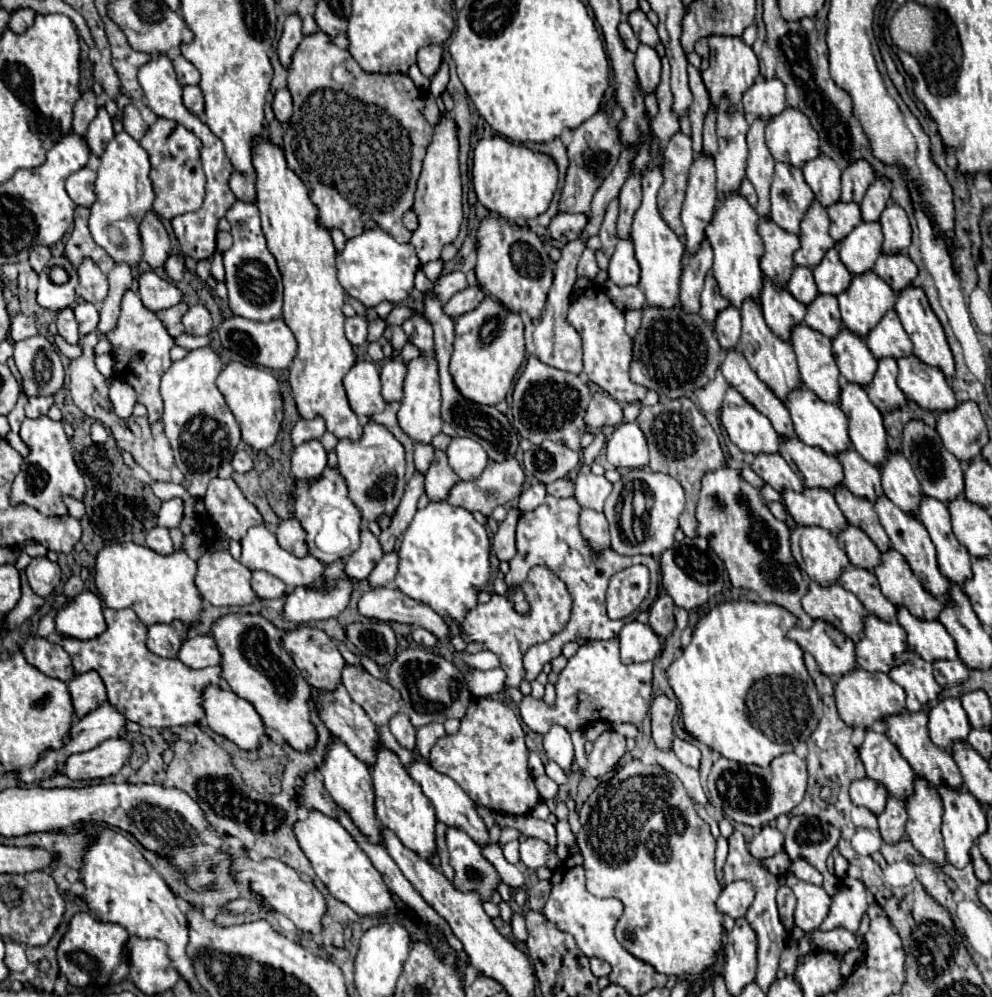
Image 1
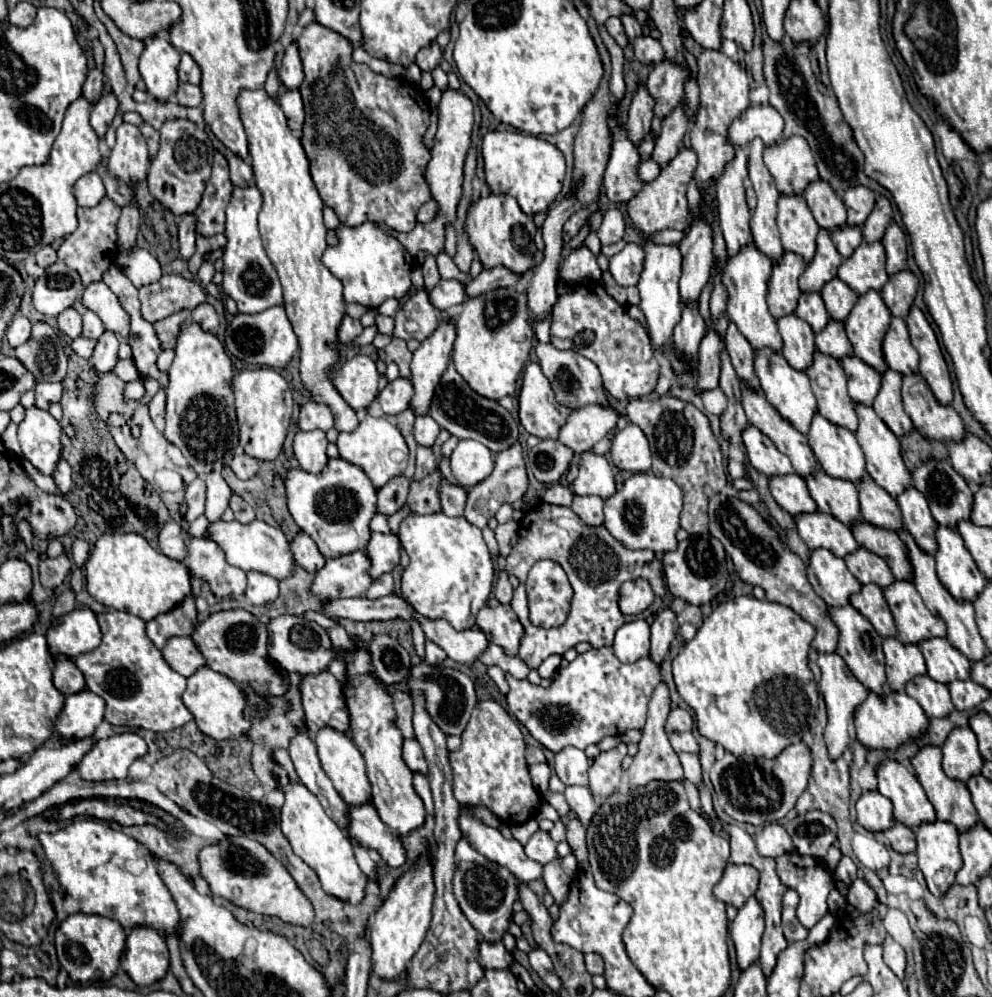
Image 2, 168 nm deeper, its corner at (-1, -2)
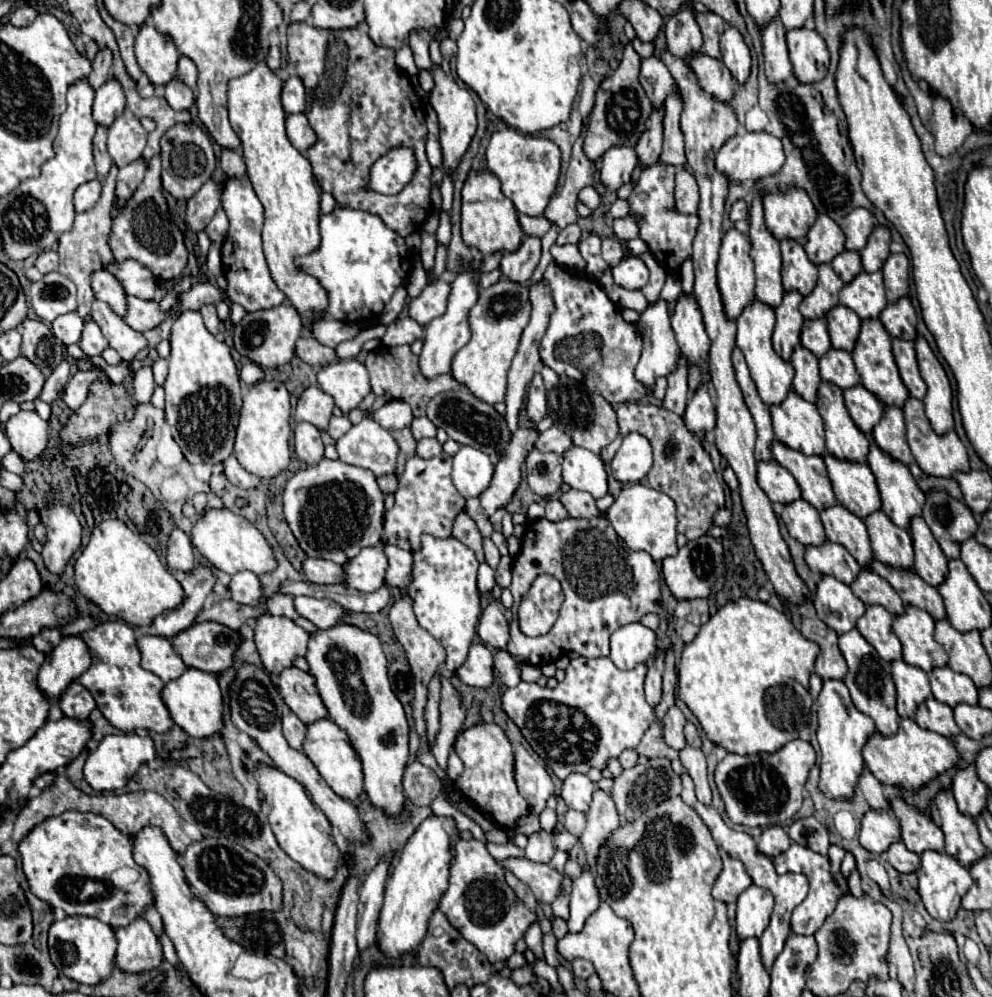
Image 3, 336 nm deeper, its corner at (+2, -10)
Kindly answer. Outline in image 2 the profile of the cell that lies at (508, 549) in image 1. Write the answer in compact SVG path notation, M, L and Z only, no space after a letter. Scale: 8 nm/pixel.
M509 520L509 522L505 522L505 524L499 524L497 528L495 528L495 538L497 538L497 542L499 542L499 554L501 556L509 556L509 552L511 552L511 548L517 544L517 540L519 540L519 534L517 534L517 522L515 520Z

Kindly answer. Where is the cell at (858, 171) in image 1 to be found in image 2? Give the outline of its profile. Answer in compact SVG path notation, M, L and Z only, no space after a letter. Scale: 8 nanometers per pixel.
M859 184L857 188L849 188L849 192L845 192L843 202L847 206L847 224L863 226L865 218L875 206L875 194L871 188Z

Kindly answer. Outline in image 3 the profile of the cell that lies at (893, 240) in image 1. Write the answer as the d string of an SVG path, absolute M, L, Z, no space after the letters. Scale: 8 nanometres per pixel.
M890 254L890 258L884 262L882 274L884 274L888 302L896 302L902 296L908 296L908 290L910 290L910 284L908 284L910 262L904 254Z

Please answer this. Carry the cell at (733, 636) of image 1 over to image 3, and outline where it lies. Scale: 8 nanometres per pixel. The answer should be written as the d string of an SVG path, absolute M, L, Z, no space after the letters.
M740 598L740 600L734 600L734 602L730 600L706 624L702 624L696 638L690 644L684 646L682 660L680 660L680 666L678 666L678 696L694 712L694 716L698 718L702 730L706 732L706 736L714 744L724 746L728 752L734 752L734 754L740 754L740 756L758 754L758 752L776 752L786 742L796 740L798 732L804 724L804 698L800 696L800 688L808 686L808 678L810 678L810 672L814 670L814 662L818 658L818 652L820 652L818 644L806 640L782 610L776 610L774 606L770 606L766 602L760 602L760 600L752 600L752 598Z

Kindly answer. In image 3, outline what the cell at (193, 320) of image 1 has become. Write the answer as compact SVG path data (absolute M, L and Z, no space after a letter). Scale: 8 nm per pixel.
M214 304L202 306L202 308L200 308L200 314L202 314L202 318L204 318L206 328L208 328L212 334L218 334L218 324L220 324L220 320L218 320L218 316L216 316L216 306L214 306Z

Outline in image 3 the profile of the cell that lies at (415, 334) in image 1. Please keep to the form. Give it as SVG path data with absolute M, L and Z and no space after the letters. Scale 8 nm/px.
M402 316L388 324L388 330L382 338L382 344L386 346L400 346L400 344L412 344L414 340L424 336L424 328L412 320L410 316Z

